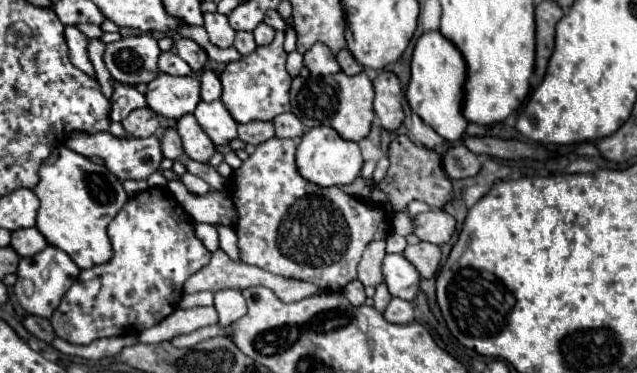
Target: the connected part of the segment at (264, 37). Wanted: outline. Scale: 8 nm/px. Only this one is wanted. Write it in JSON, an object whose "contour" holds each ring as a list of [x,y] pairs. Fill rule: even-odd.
{"contour":[[[262,21],[262,23],[260,23],[252,33],[254,33],[258,45],[270,45],[272,39],[274,39],[274,29],[272,29],[270,25],[266,25],[264,21]]]}

